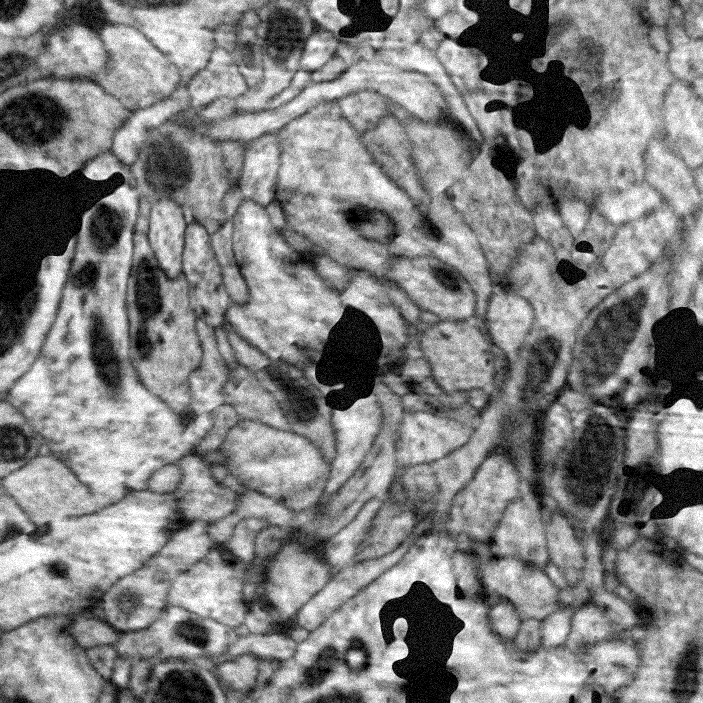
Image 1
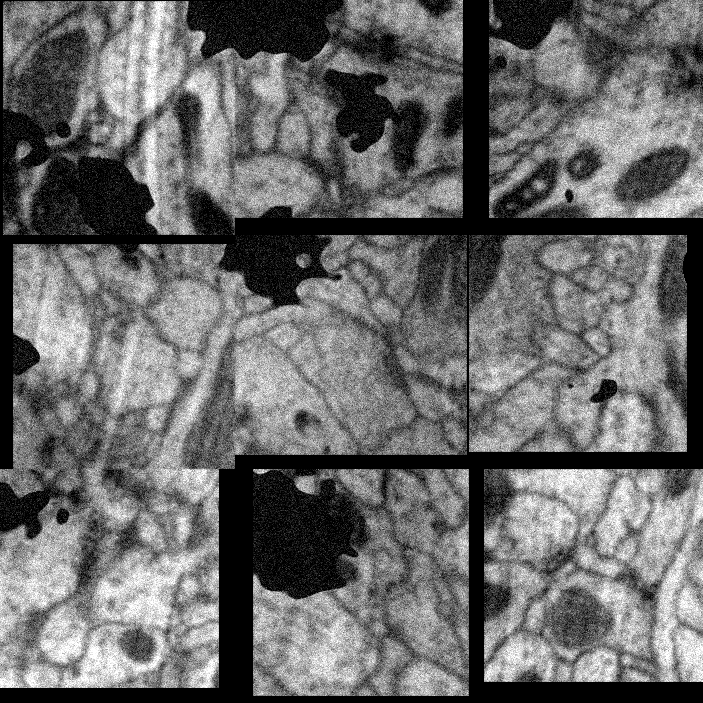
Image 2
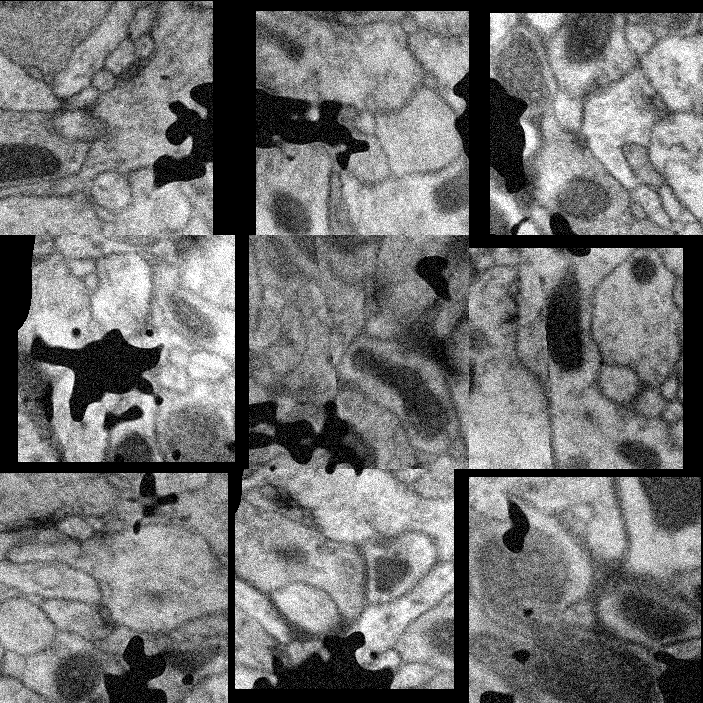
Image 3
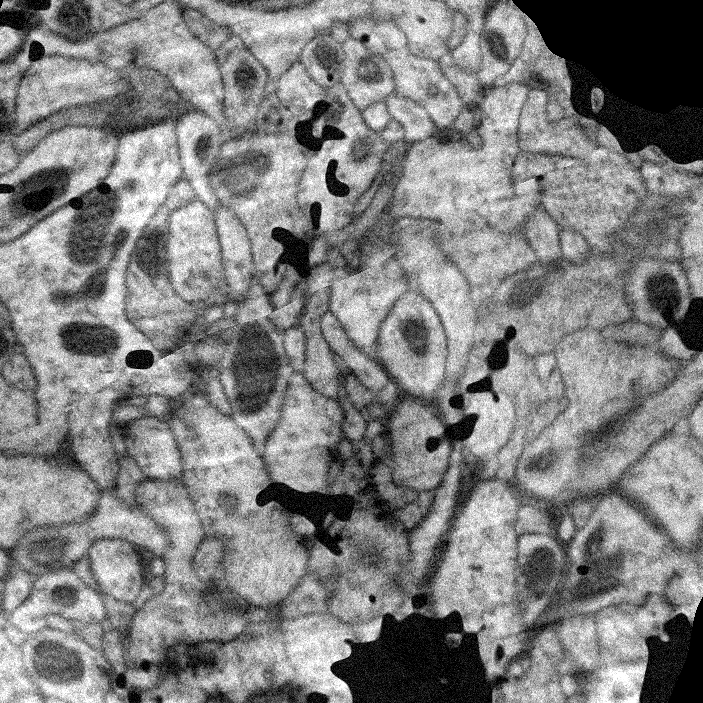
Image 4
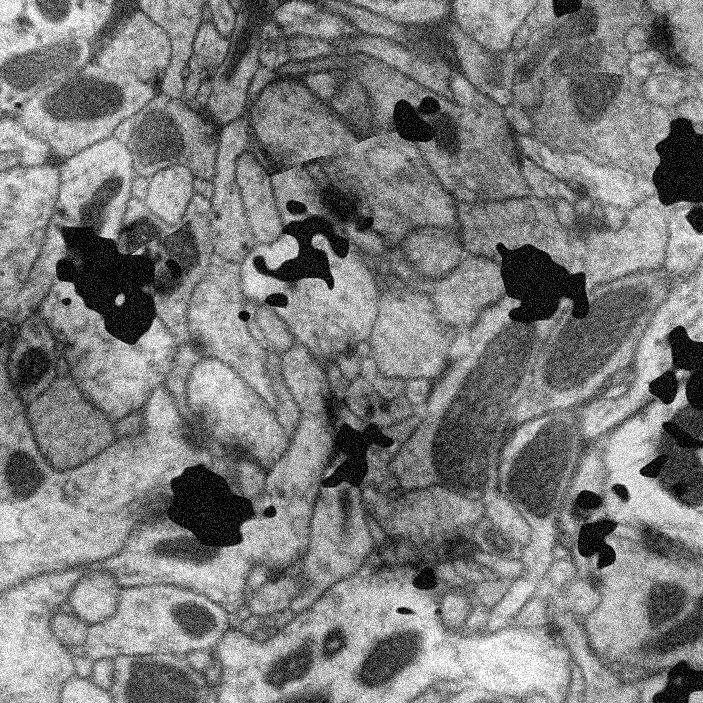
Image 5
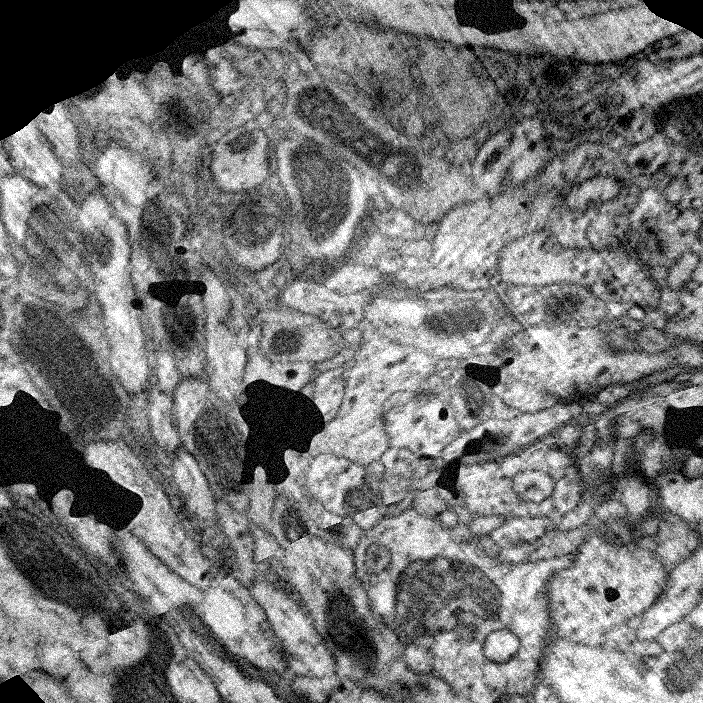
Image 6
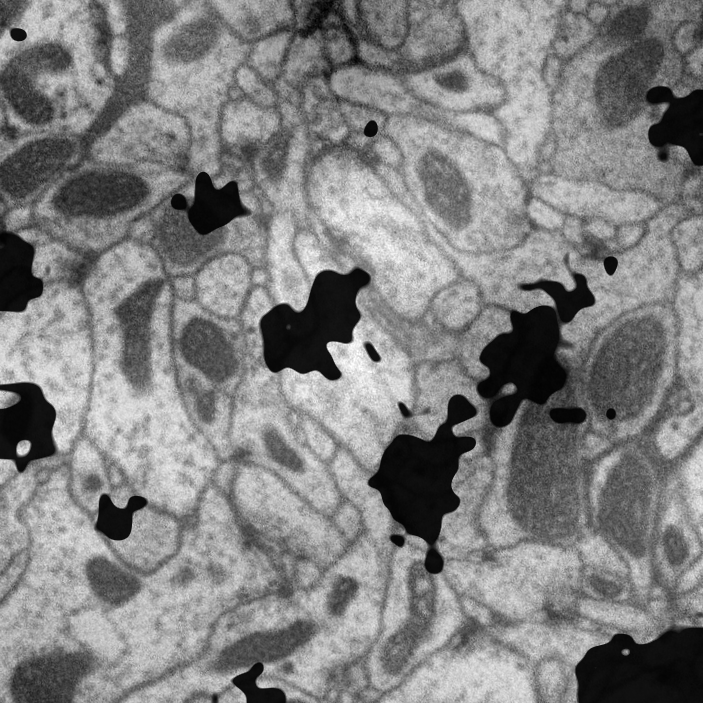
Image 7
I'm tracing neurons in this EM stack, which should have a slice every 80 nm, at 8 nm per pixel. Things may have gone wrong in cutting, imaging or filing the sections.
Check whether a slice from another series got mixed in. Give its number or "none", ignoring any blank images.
6

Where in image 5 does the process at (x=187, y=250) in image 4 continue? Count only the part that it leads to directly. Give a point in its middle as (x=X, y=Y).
(x=169, y=193)

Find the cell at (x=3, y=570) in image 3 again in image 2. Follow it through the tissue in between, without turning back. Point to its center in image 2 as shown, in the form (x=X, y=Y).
(x=451, y=508)

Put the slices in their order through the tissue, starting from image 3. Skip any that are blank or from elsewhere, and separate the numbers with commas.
3, 7, 5, 2, 1, 4

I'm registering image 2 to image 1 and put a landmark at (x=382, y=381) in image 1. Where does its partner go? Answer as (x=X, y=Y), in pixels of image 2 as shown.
(x=60, y=406)

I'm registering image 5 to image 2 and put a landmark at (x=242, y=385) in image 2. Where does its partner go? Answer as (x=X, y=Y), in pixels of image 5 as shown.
(x=279, y=131)

